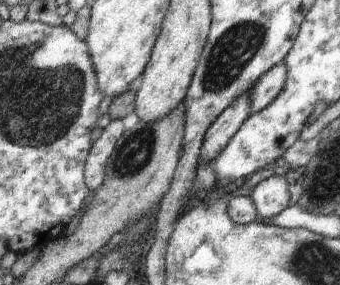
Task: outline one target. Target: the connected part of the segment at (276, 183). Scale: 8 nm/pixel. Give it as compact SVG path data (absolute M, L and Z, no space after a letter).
M274 174L257 184L249 193L261 217L271 218L279 215L289 205L289 189L283 175Z

